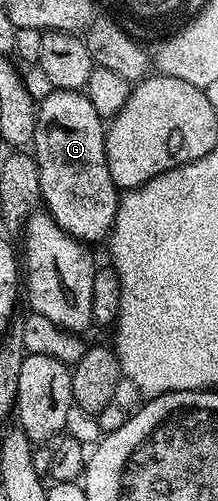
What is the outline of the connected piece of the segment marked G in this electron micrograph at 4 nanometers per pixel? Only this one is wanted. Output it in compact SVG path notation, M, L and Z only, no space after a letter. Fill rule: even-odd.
M57 88L39 101L34 155L40 171L43 207L58 227L88 246L95 240L107 241L120 205L121 193L114 178L110 178L105 131L105 121L83 91Z

